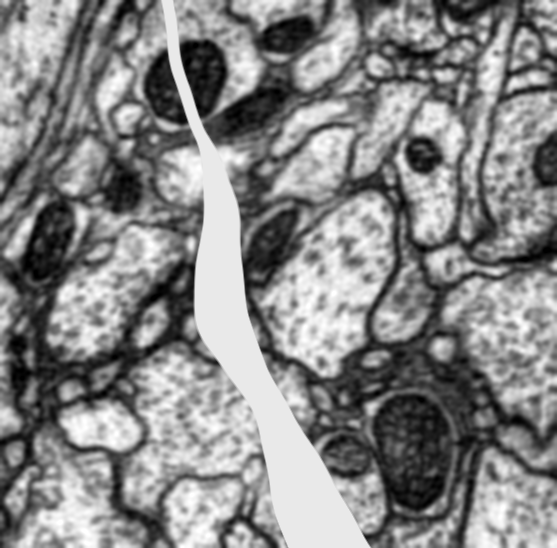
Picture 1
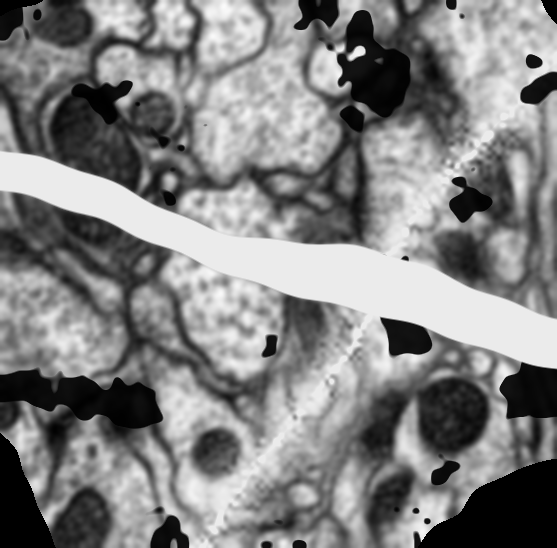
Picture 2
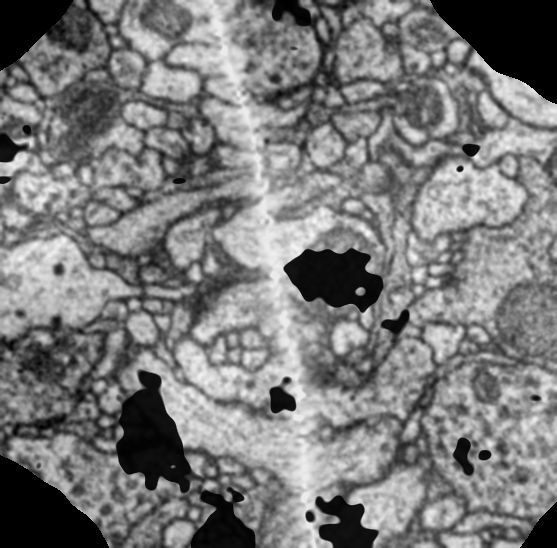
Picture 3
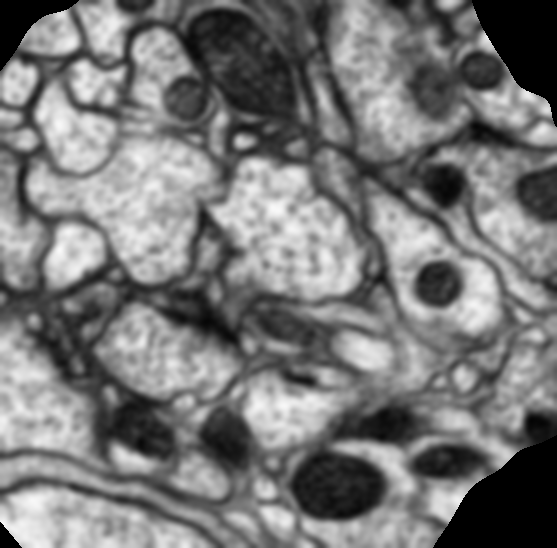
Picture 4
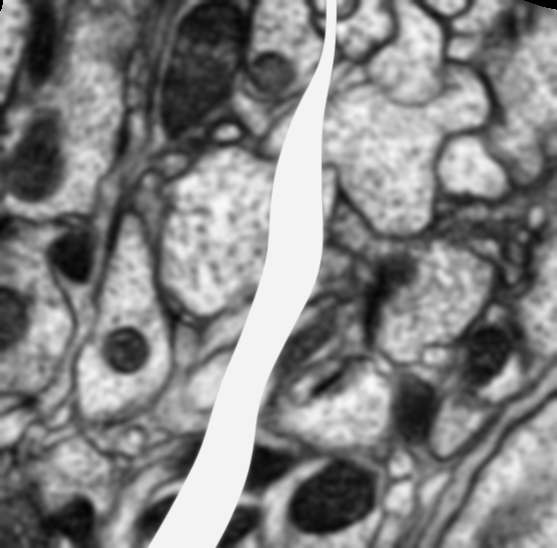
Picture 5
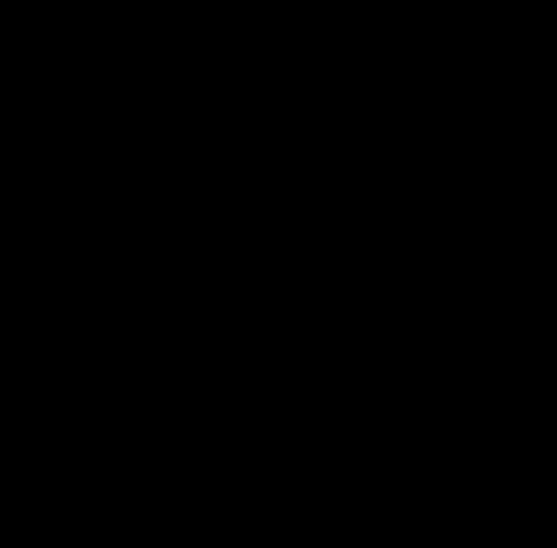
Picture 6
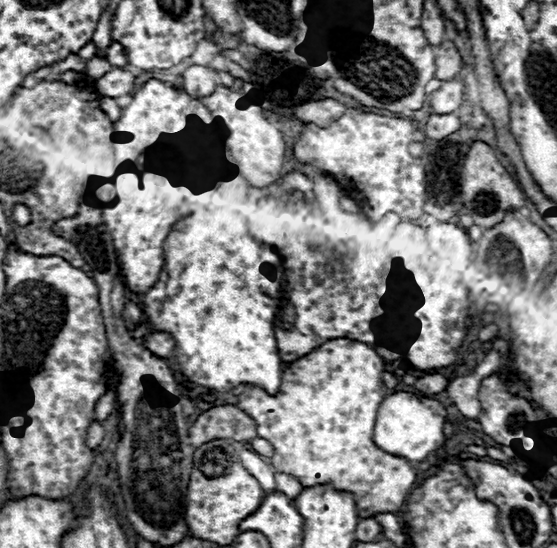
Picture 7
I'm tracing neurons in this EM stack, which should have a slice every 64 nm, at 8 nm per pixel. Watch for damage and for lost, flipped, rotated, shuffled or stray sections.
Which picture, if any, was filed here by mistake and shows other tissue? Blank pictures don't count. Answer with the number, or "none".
3

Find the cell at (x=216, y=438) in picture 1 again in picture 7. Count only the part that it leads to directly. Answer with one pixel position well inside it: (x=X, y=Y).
(x=321, y=424)

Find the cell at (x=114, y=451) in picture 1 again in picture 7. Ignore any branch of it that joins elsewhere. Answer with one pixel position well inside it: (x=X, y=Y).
(x=410, y=426)

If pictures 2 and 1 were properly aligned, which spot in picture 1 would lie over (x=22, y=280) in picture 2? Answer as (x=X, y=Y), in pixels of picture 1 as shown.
(x=518, y=395)

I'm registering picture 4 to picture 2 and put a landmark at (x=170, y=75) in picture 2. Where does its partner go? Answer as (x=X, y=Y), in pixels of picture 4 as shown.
(x=140, y=101)

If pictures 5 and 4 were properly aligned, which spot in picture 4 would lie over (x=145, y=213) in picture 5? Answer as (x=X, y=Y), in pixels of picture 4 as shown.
(x=347, y=182)

